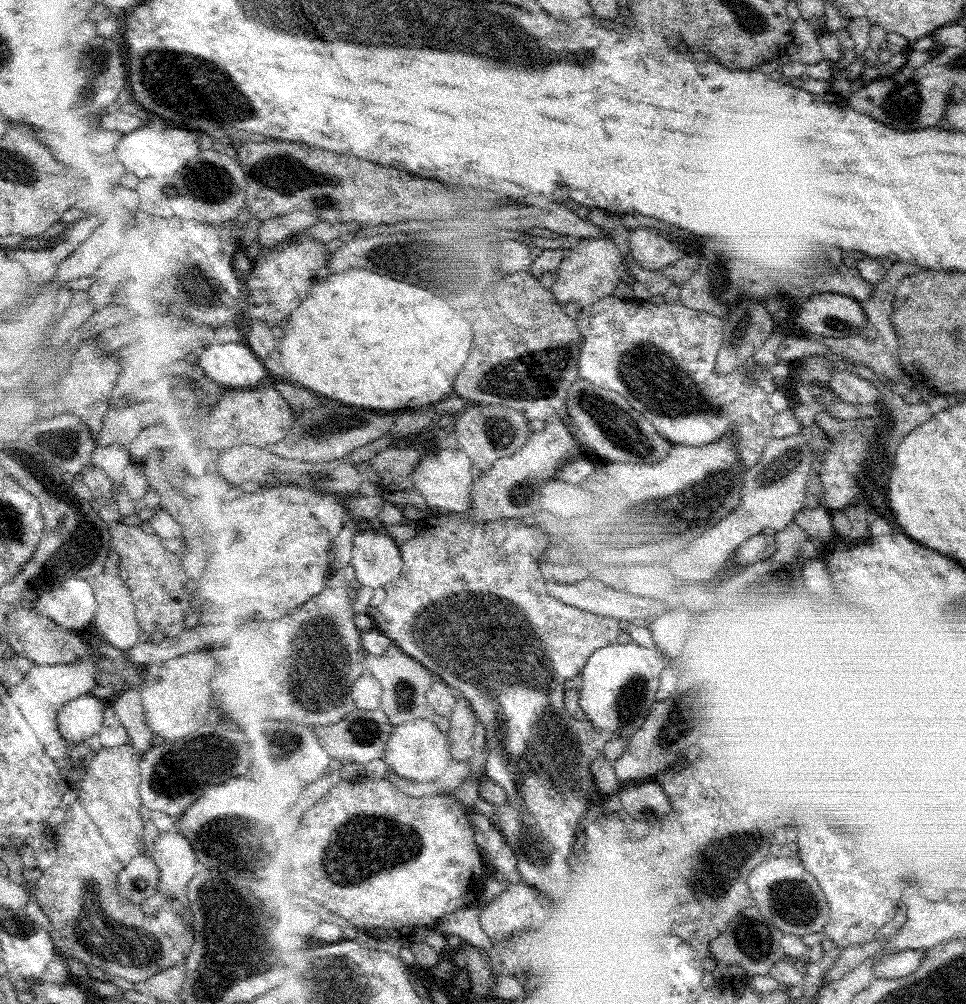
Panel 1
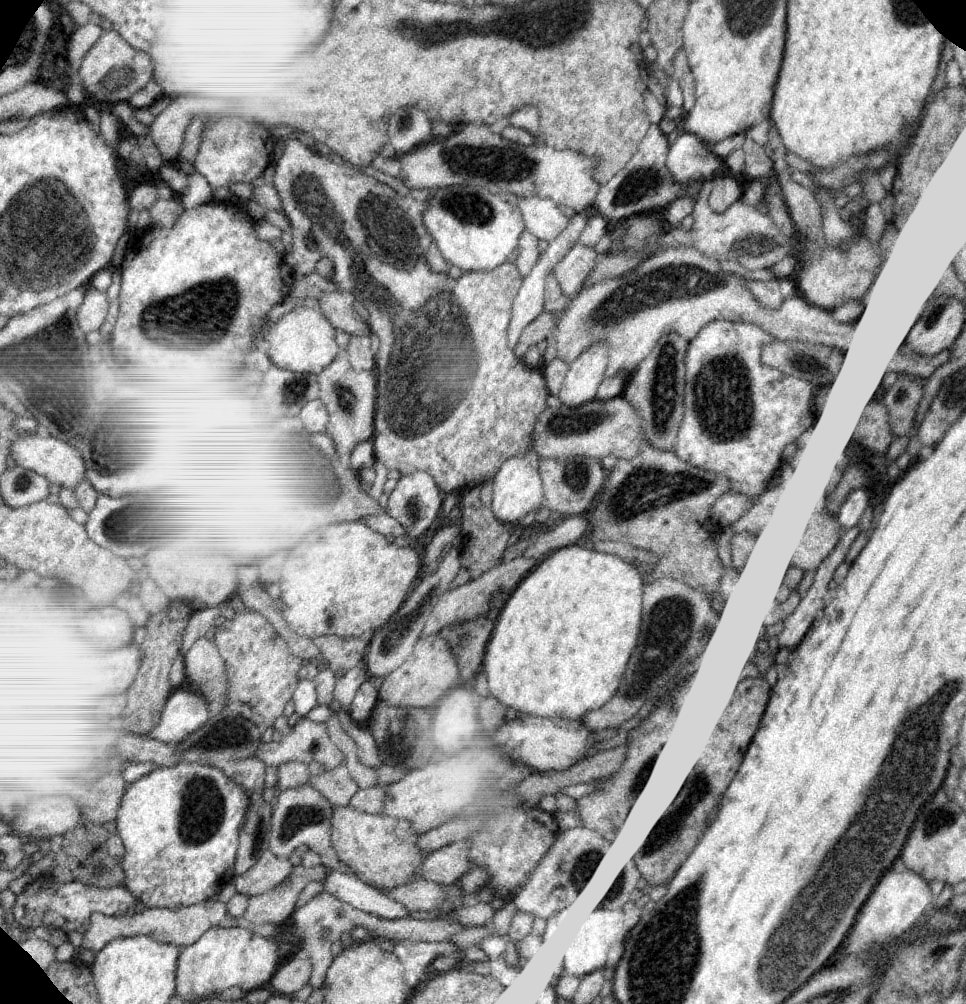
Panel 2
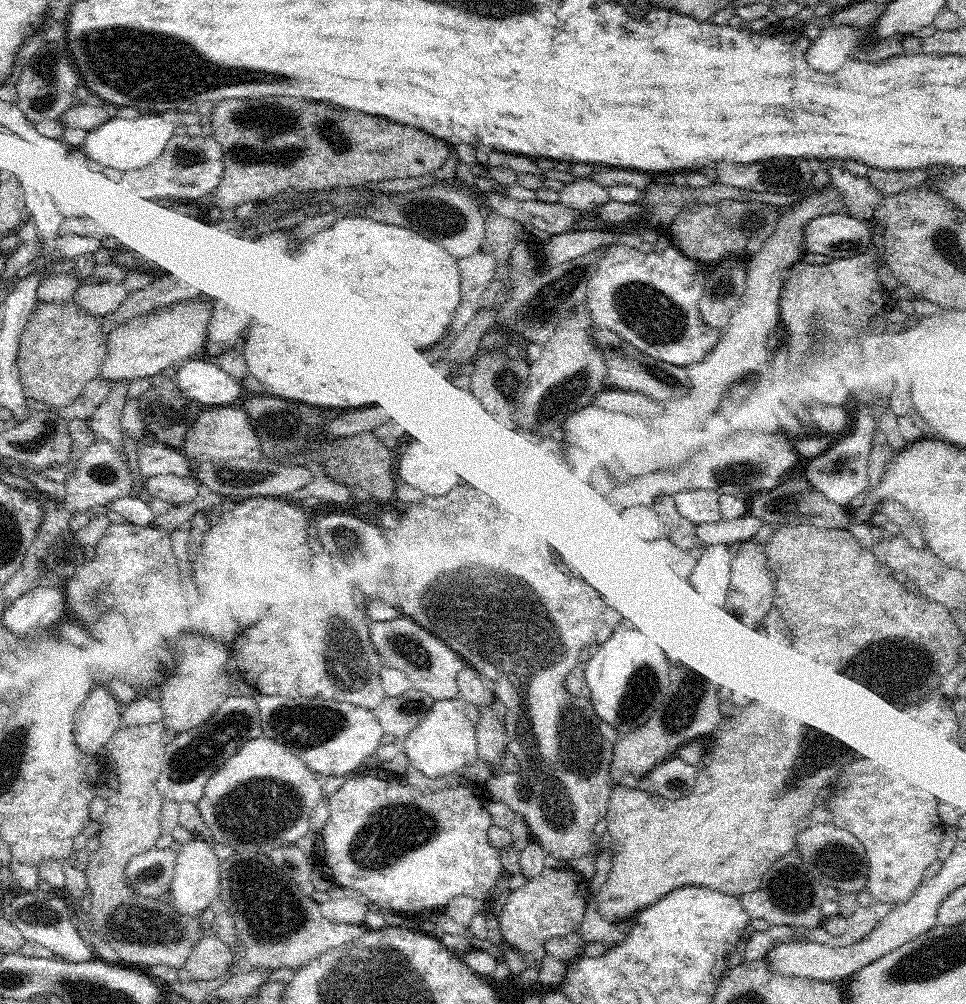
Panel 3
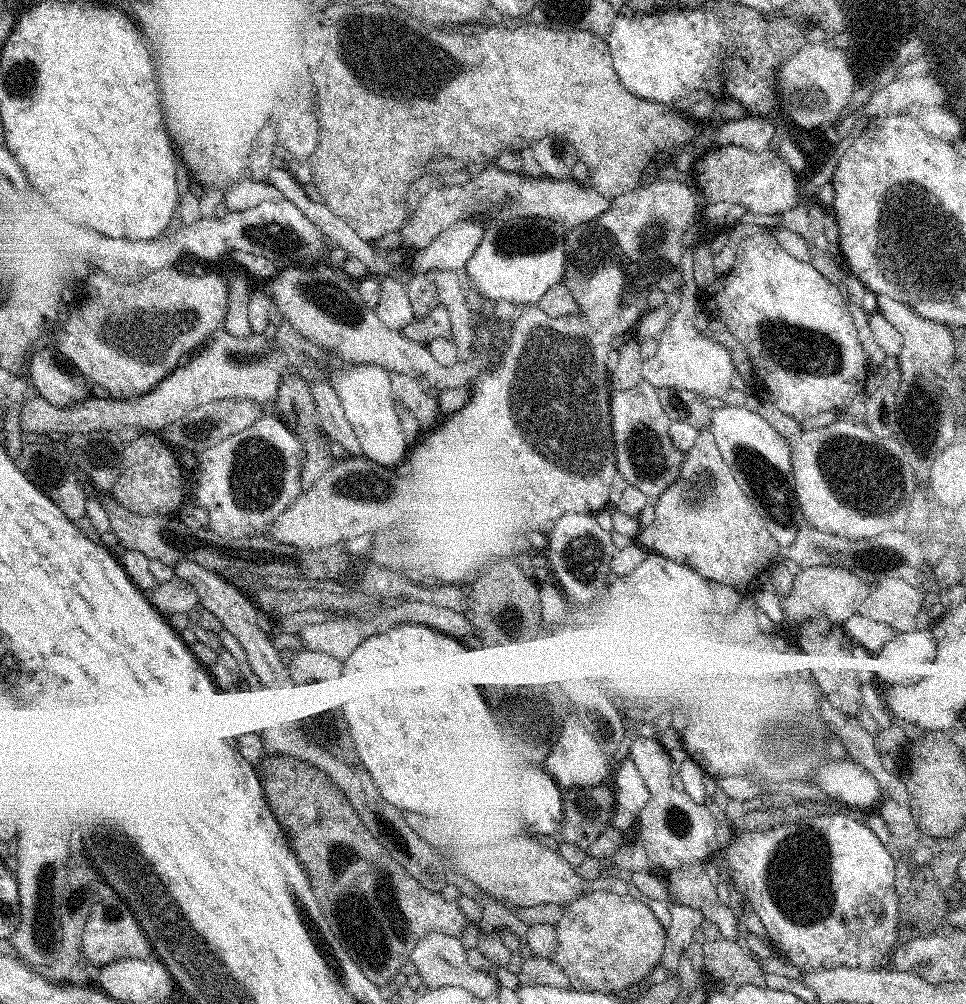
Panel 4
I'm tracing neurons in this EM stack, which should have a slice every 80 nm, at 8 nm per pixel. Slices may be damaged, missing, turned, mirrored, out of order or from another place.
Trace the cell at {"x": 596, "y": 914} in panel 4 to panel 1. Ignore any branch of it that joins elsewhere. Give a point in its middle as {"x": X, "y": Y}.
{"x": 83, "y": 391}

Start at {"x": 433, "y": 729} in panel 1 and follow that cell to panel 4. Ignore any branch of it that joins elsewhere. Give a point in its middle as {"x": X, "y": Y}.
{"x": 687, "y": 360}

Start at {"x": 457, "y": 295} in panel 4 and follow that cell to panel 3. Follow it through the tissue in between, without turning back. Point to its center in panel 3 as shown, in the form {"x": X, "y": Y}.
{"x": 667, "y": 556}

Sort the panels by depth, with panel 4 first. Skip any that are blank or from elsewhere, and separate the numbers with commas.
4, 3, 2, 1

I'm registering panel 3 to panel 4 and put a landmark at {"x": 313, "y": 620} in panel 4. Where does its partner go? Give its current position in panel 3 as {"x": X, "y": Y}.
{"x": 501, "y": 270}

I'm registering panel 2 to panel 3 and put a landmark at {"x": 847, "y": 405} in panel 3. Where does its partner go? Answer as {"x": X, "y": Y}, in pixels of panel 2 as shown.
{"x": 738, "y": 195}

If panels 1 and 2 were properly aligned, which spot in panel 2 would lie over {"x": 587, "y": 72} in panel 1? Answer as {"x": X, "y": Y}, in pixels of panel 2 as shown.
{"x": 946, "y": 672}

